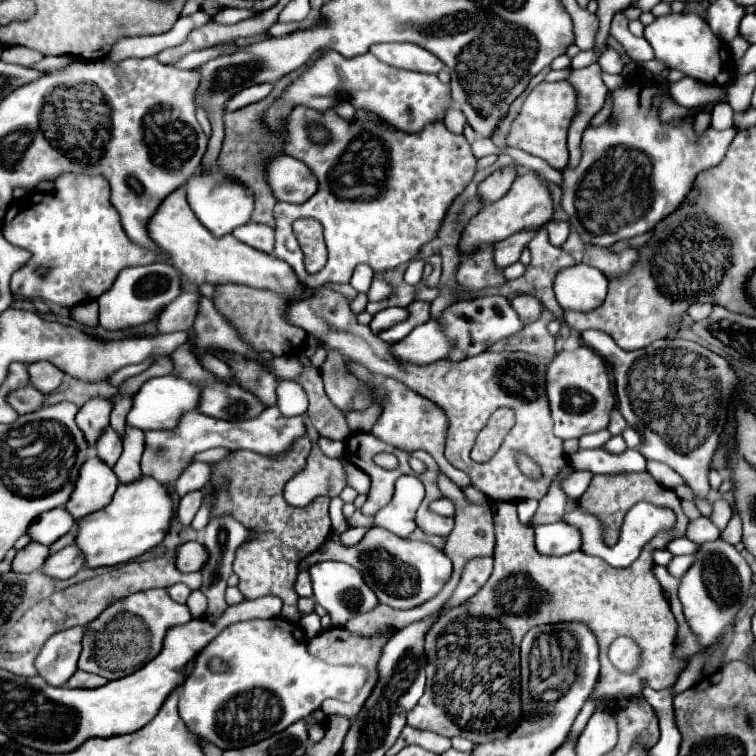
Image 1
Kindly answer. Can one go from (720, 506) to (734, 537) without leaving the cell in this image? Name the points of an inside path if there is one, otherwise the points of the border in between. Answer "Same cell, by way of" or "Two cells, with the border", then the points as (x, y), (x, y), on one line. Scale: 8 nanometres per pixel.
Two cells, with the border (721, 533), (727, 528), (727, 525), (729, 524), (729, 521), (731, 520), (731, 517), (734, 514)

